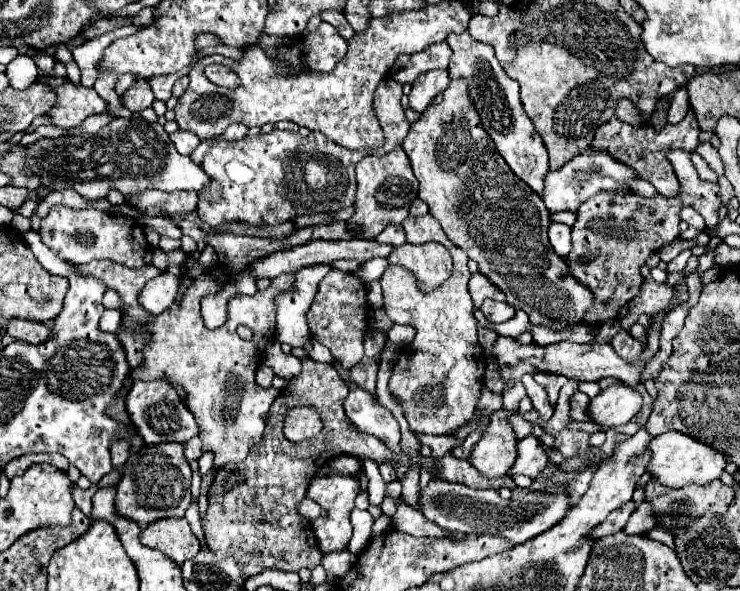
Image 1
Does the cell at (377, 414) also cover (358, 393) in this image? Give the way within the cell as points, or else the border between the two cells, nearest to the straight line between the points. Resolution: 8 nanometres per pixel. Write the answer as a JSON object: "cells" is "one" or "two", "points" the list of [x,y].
{"cells":"one","points":[[365,406]]}

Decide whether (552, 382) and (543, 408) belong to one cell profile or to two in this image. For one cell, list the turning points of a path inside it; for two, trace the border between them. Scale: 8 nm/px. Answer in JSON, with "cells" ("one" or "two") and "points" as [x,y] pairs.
{"cells":"two","points":[[533,375],[534,380],[536,380],[538,384],[541,384],[546,389],[546,392],[549,396],[549,403],[554,407]]}

